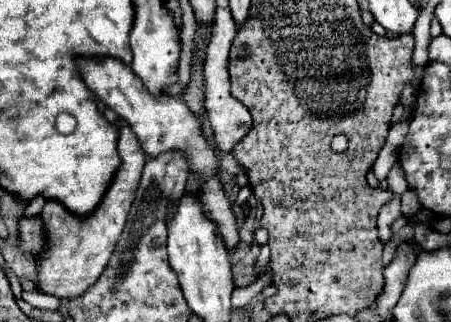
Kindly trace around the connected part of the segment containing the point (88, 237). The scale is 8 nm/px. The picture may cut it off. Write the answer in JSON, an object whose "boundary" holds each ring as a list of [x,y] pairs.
{"boundary":[[[119,120],[117,128],[119,128],[117,152],[121,158],[121,166],[117,168],[97,208],[89,212],[87,216],[77,216],[69,212],[57,200],[45,202],[41,216],[43,216],[43,226],[47,228],[49,246],[47,246],[47,252],[37,258],[37,270],[39,270],[39,286],[47,294],[53,294],[59,298],[73,298],[83,294],[107,266],[107,260],[111,258],[117,246],[117,240],[125,228],[127,214],[131,210],[135,190],[139,186],[139,178],[145,166],[145,152],[139,148],[139,140],[131,132],[129,124],[125,124],[125,120]]]}

